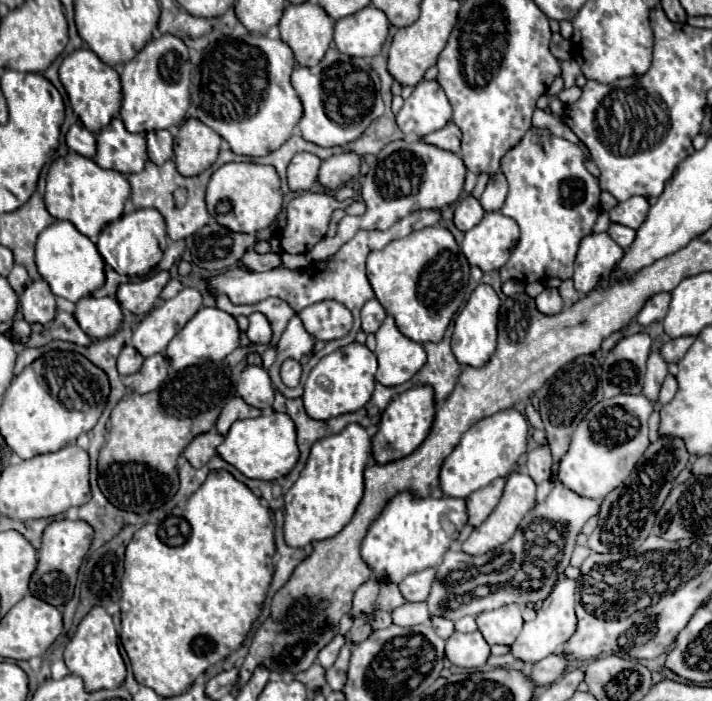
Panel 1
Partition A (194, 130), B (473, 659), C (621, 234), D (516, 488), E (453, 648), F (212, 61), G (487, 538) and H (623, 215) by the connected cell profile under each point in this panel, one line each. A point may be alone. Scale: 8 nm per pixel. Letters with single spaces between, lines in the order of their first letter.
A
B E
C
D G
F
H

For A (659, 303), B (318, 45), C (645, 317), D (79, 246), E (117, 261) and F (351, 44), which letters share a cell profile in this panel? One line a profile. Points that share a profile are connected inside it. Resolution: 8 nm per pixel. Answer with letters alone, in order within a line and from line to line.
A C
B
D
E
F

